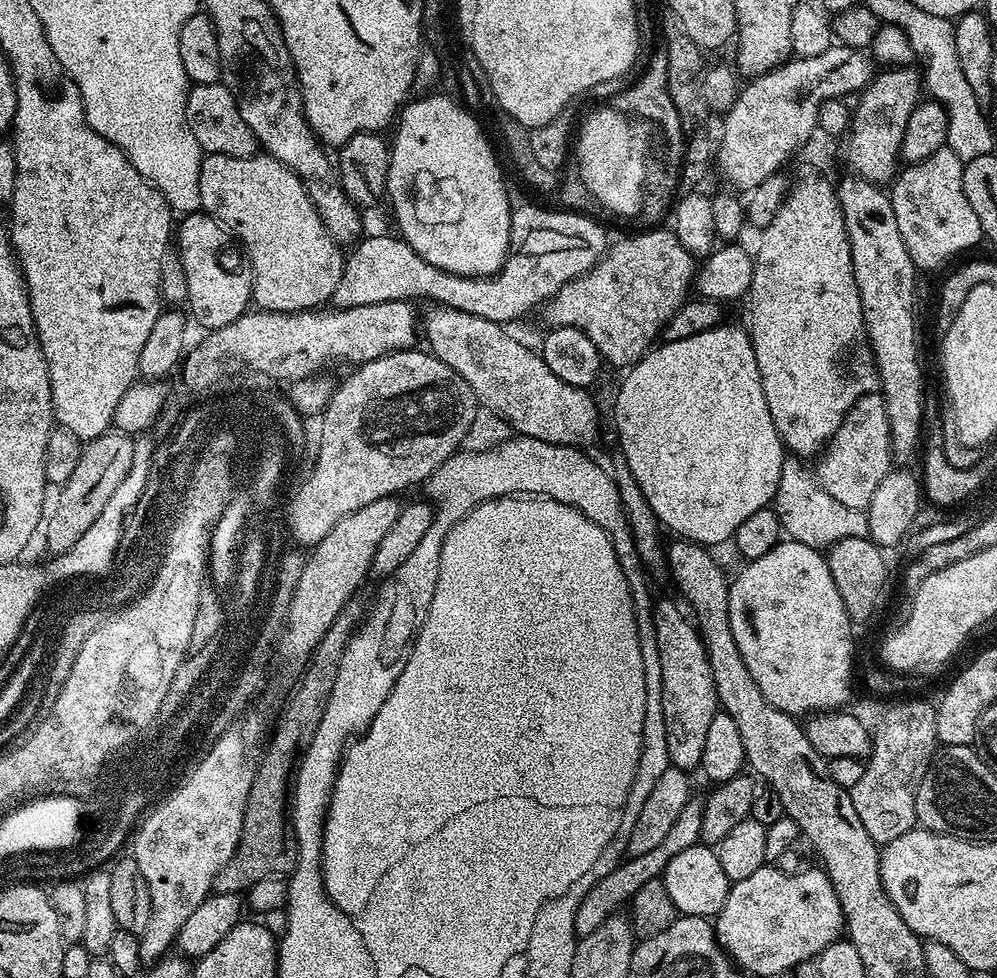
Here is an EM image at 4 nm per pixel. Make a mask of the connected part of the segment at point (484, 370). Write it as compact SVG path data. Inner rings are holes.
M432 306L429 309L422 316L422 336L428 339L427 347L450 370L462 374L481 409L489 408L513 428L513 433L551 444L584 450L599 438L600 412L591 396L593 393L562 382L558 374L550 374L550 366L546 366L539 351L531 352L526 345L519 344L505 325L453 308Z

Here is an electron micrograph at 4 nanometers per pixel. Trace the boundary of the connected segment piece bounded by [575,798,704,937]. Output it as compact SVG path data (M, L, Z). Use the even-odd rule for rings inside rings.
M689 798L686 806L682 806L682 814L678 814L678 822L674 822L674 827L670 829L670 834L662 838L659 846L654 846L641 856L633 856L620 861L620 865L610 874L595 877L591 889L582 898L578 910L575 912L575 932L577 937L593 933L610 915L617 913L623 903L631 901L633 894L638 892L639 887L646 886L646 882L659 880L664 875L666 866L670 866L670 858L674 854L682 854L690 846L701 843L700 830L702 828L702 814L704 813L704 800Z

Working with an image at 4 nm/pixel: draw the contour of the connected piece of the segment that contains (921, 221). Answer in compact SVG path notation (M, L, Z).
M945 146L922 162L907 165L891 185L890 195L894 218L898 218L898 231L917 269L936 268L951 256L981 243L978 214L974 214L974 209L970 207L966 190L962 190L964 166L957 154Z

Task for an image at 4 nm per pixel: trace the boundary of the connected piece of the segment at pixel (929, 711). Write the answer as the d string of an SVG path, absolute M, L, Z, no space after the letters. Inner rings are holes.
M904 698L899 702L892 702L888 709L880 716L876 728L872 732L872 755L867 757L864 765L862 778L854 782L850 789L854 811L858 813L858 819L862 826L866 826L866 834L877 846L883 846L894 842L894 838L902 838L910 829L917 827L916 819L916 791L930 766L932 757L938 751L938 726L936 725L936 710L930 703L922 700L924 698Z

